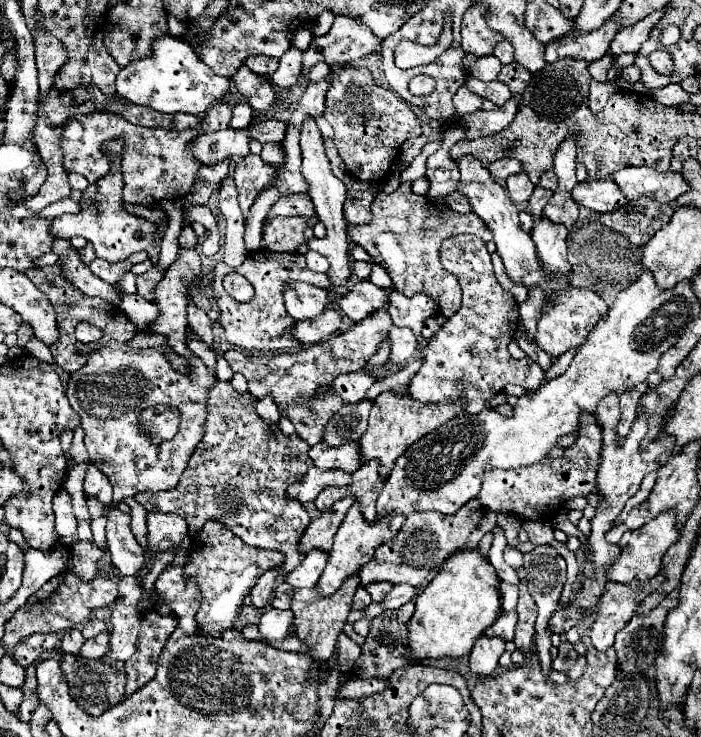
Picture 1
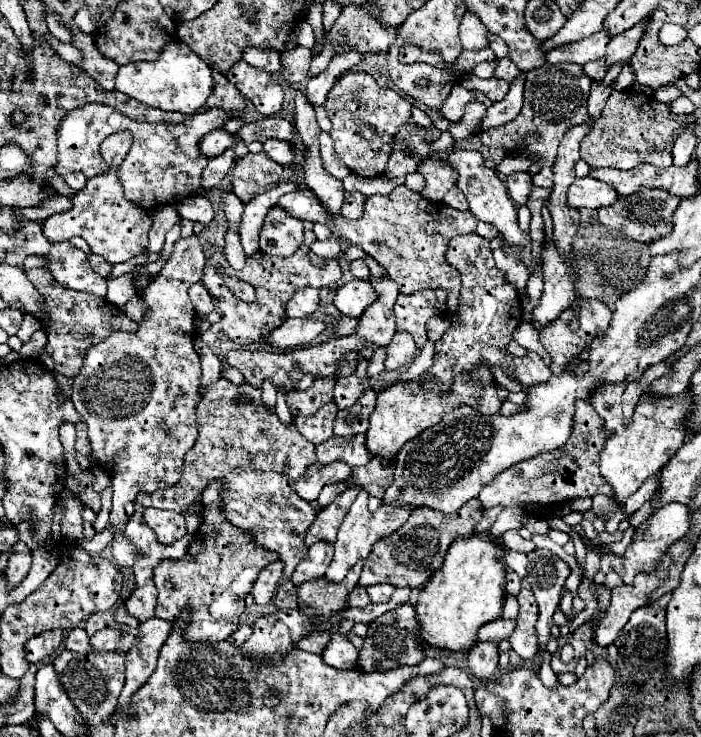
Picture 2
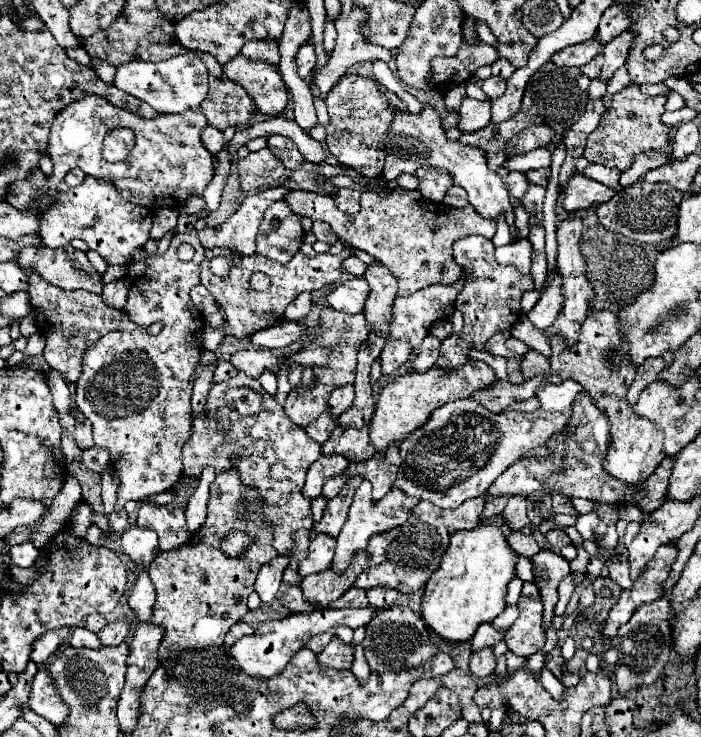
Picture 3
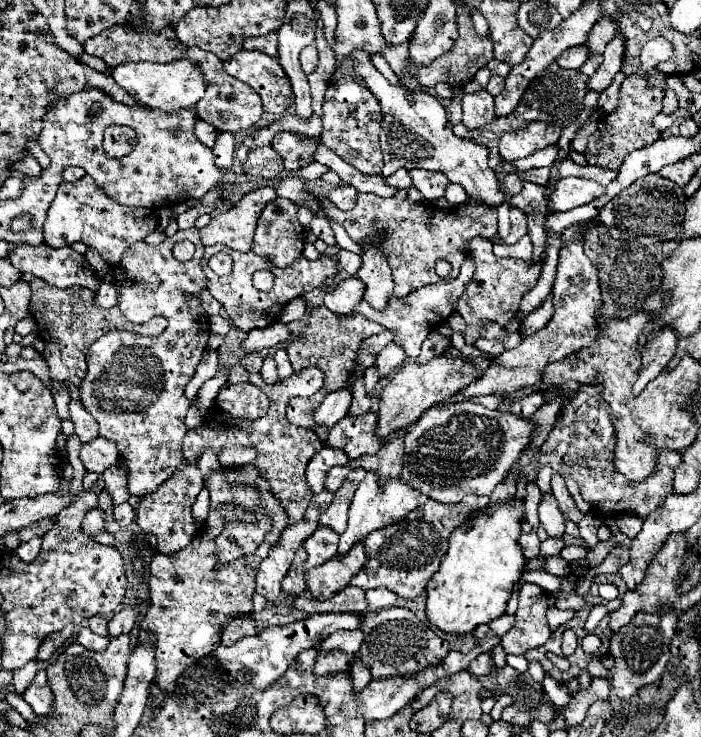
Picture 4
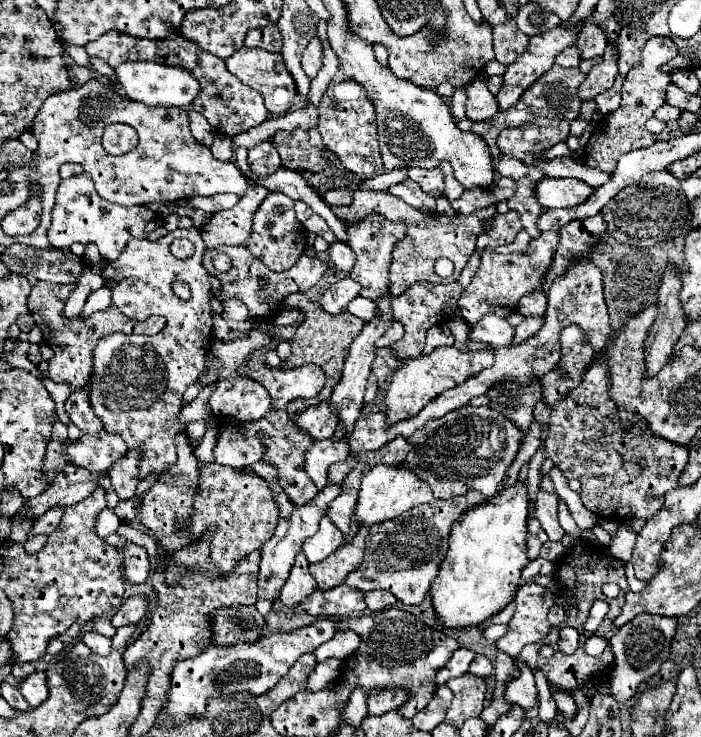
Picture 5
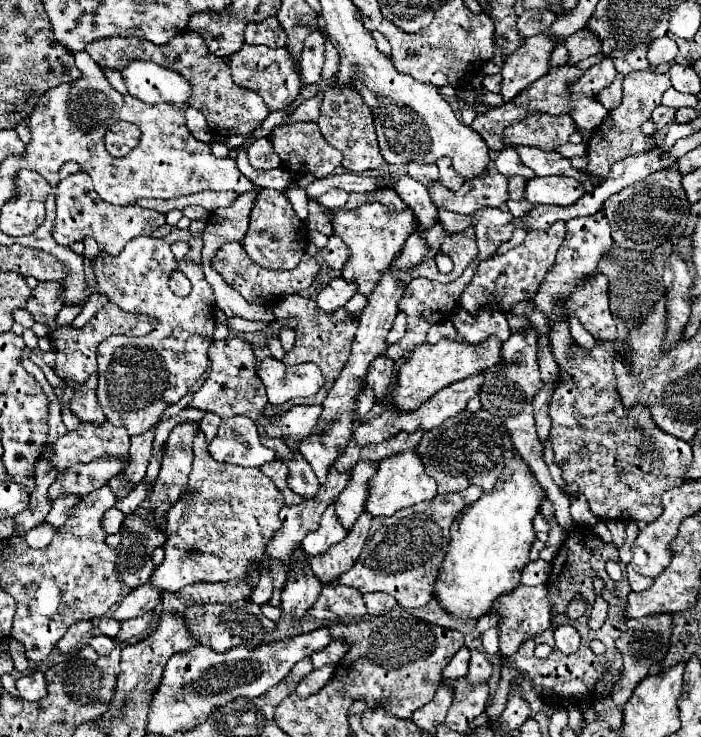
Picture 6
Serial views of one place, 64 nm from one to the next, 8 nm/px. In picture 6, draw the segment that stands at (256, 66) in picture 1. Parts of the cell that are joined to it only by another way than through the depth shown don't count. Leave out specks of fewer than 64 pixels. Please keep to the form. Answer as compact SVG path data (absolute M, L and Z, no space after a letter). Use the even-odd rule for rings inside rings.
M268 16L262 22L248 22L244 38L248 44L264 44L270 48L280 48L288 44L288 36L280 28L276 16Z

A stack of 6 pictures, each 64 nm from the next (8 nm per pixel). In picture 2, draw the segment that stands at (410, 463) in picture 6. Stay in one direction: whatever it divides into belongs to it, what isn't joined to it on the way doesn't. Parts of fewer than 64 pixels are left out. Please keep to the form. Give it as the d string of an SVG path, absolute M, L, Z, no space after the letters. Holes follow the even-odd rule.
M360 488L354 504L350 506L350 510L338 530L338 540L334 542L334 558L332 558L332 564L328 566L328 572L324 574L326 580L342 582L346 572L356 564L356 560L366 558L376 540L396 532L408 520L410 512L412 512L412 506L396 506L396 504L382 504L376 512L370 512L368 510L368 492L366 492L366 488Z

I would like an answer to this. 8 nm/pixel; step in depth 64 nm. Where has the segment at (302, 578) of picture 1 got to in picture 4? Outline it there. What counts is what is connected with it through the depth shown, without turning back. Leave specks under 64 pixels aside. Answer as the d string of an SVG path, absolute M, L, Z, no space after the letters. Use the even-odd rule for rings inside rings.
M318 526L318 530L304 542L308 558L304 562L304 570L324 564L332 556L338 554L338 534L328 526Z

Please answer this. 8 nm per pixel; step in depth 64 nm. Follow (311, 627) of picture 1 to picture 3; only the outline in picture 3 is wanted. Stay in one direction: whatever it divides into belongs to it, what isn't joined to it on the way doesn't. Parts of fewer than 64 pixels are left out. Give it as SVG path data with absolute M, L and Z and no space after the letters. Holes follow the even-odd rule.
M356 552L356 556L352 558L352 564L342 574L336 574L330 566L322 572L304 576L302 592L308 602L318 606L328 606L332 600L340 598L354 584L356 576L364 570L364 566L366 566L366 554Z

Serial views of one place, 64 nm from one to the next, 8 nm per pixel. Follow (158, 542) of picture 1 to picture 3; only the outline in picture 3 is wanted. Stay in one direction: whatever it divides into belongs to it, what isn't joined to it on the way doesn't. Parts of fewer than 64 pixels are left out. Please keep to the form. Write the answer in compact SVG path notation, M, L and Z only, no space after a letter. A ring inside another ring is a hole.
M180 476L170 492L176 492L176 498L170 504L140 502L136 524L144 530L154 530L158 534L160 550L176 550L186 544L192 532L186 526L186 506L196 492L196 478Z

